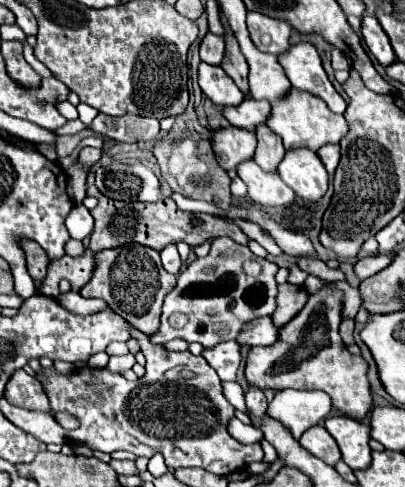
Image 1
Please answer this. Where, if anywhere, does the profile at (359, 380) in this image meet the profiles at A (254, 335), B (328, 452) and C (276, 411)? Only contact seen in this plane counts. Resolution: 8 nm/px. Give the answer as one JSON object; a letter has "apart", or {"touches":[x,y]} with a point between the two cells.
{"A":{"touches":[268,344]},"B":"apart","C":{"touches":[309,390]}}

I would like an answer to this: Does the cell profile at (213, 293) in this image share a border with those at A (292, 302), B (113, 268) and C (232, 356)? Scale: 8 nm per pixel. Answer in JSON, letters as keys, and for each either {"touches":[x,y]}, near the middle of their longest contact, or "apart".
{"A":{"touches":[275,300]},"B":{"touches":[162,305]},"C":{"touches":[219,342]}}

